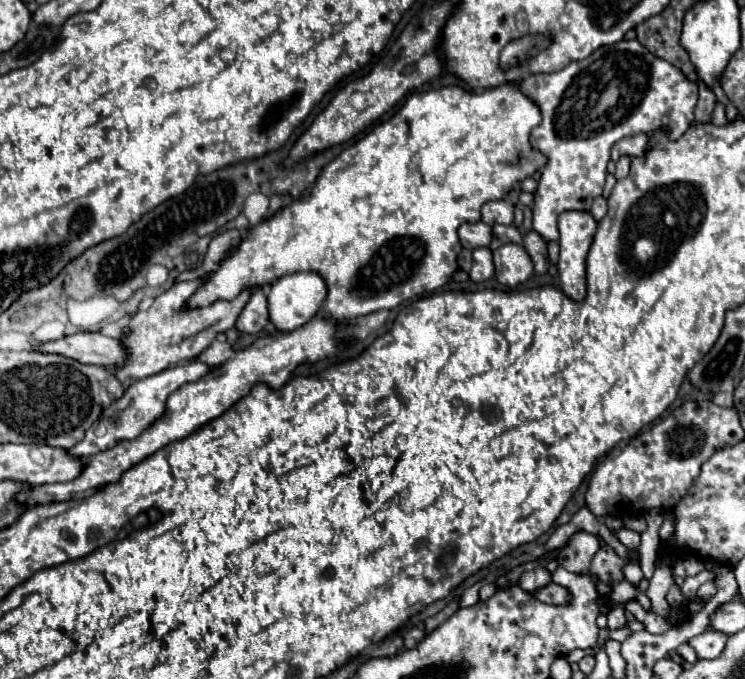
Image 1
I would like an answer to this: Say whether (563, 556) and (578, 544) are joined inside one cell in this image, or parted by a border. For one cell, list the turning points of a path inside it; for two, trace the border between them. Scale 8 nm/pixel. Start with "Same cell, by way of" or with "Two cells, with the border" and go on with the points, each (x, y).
Same cell, by way of (569, 549)

